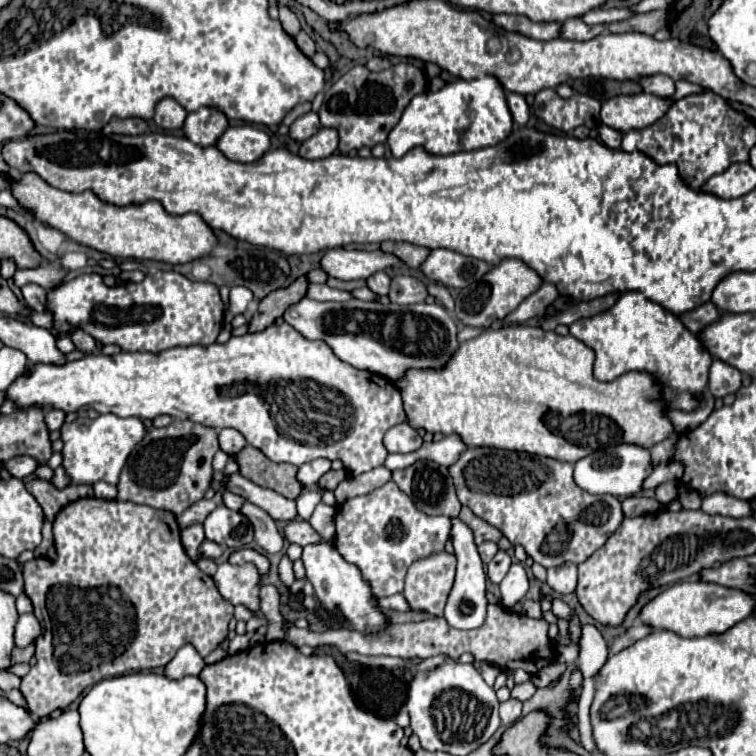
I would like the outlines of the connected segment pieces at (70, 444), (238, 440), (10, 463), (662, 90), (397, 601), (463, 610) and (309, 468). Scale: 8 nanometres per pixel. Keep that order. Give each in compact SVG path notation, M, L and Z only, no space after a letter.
M103 414L95 420L87 416L79 416L73 422L65 422L61 426L61 440L63 440L63 468L69 476L71 484L89 484L105 480L115 484L119 472L131 454L131 450L145 438L145 426L141 418L119 418L115 414Z
M223 428L223 430L219 430L219 448L221 448L223 452L227 452L227 454L237 454L245 444L247 444L245 438L243 438L237 430L233 430L233 428Z
M19 456L19 458L7 460L7 462L3 464L3 468L5 468L7 472L11 472L11 476L15 476L15 478L25 478L25 476L29 476L29 474L35 472L37 464L39 464L39 462L33 460L31 456Z
M665 74L647 76L647 78L641 78L639 82L647 94L661 96L661 98L673 98L673 94L675 94L675 80Z
M395 594L395 596L389 596L385 598L377 598L380 609L384 610L397 610L397 612L409 612L412 611L407 600L401 596L401 594Z
M453 518L453 528L451 528L451 538L453 538L453 548L455 548L455 556L457 556L457 576L455 576L455 584L453 590L447 598L447 606L445 606L445 618L447 624L459 630L473 630L483 626L485 618L487 618L487 574L483 570L483 562L479 558L477 552L477 544L473 540L471 528L467 524L463 524L459 518Z
M317 458L317 460L311 460L311 462L307 462L307 464L303 464L301 468L299 468L299 474L297 474L297 478L299 478L299 482L307 488L307 486L313 486L325 472L329 472L331 470L331 460L327 460L327 458Z

